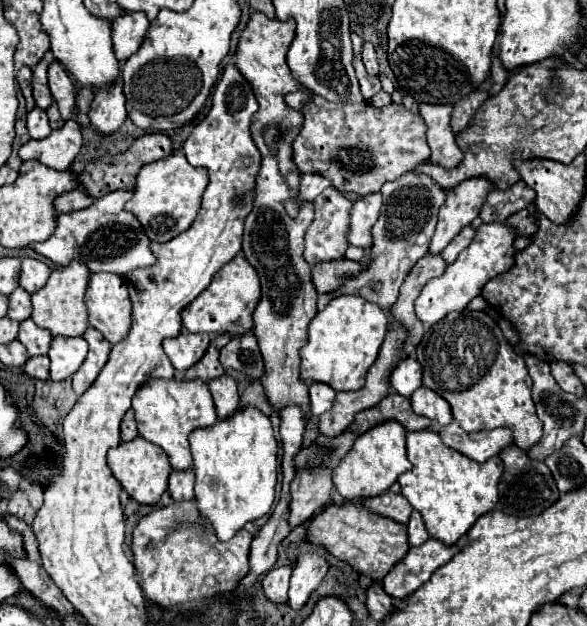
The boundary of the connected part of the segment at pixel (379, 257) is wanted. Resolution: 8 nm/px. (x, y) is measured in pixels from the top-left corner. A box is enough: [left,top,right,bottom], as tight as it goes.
[330,173,446,311]

